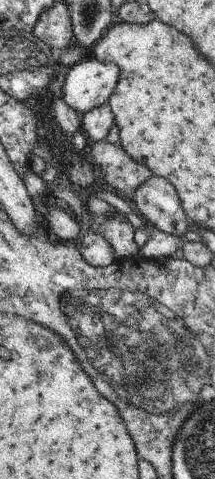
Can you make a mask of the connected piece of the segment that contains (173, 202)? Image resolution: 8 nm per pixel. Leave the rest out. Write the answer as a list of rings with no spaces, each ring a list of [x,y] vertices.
[[[149,177],[137,187],[131,204],[148,225],[184,240],[190,222],[175,187],[167,179]]]

